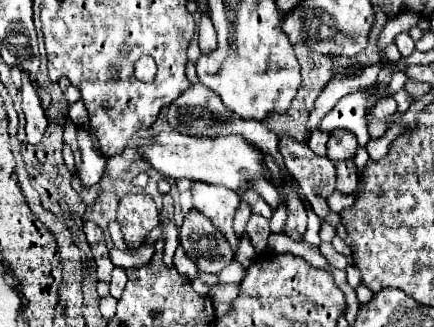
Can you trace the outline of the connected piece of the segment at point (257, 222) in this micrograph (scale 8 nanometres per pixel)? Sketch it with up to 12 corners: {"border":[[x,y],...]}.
{"border":[[252,215],[244,235],[256,253],[266,251],[270,219]]}

